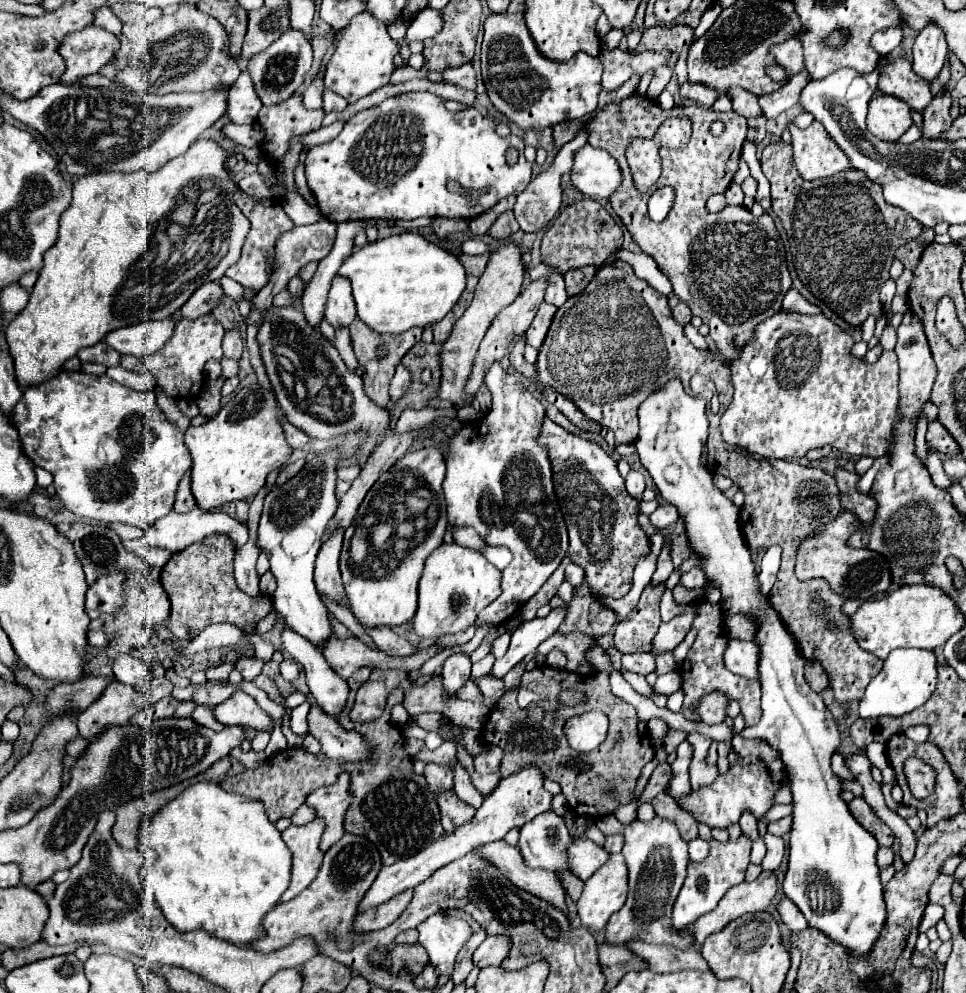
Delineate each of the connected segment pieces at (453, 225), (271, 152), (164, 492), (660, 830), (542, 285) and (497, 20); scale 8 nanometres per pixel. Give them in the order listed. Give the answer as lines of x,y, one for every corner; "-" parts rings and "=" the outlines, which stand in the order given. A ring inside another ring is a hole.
438,218
432,226
434,234
438,236
438,240
444,240
448,234
452,232
462,232
462,230
468,230
468,220
462,220
462,218
=
288,98
284,104
278,106
262,106
258,114
258,124
264,130
262,152
264,158
272,164
278,184
284,184
280,160
284,160
284,154
288,152
290,140
294,136
318,130
322,118
324,110
304,108
302,98
=
62,370
54,380
24,390
12,410
12,420
28,458
54,476
52,486
64,506
82,518
98,522
116,520
142,530
150,528
172,510
176,486
192,464
178,426
166,420
154,392
136,392
106,374
94,376
81,370
=
614,814
596,819
596,826
606,836
624,834
626,844
622,854
630,872
630,892
624,908
612,916
606,924
608,944
622,946
628,940
644,940
648,944
676,944
678,948
692,948
692,936
672,932
672,904
686,878
686,866
690,862
688,842
682,840
678,826
672,820
654,816
650,822
632,822
628,826
616,820
=
540,278
540,280
532,280
532,282
530,282
530,284
528,284
520,294
518,294
518,298
516,298
508,308
504,308
504,310
494,318
492,326
488,328
488,332
486,332
486,336
484,336
484,340
482,340
482,344
480,344
480,350
478,350
478,354
476,354
476,362
474,362
472,376
470,376
468,384
466,384
466,392
468,392
468,396
470,396
470,398
474,398
474,396
476,396
476,392
478,392
478,388
480,388
480,384
484,382
486,368
488,368
492,362
498,362
498,360
508,352
510,342
512,342
516,336
520,336
522,332
526,332
526,330
528,330
528,326
532,324
532,320
534,320
534,316
536,316
536,312
538,312
540,304
544,302
546,286
548,286
548,284
546,284
546,280
544,280
544,278
=
490,14
484,22
482,80
492,104
520,128
546,128
562,120
576,120
596,110
602,78
602,62
588,54
576,54
568,62
554,62
536,50
524,16

